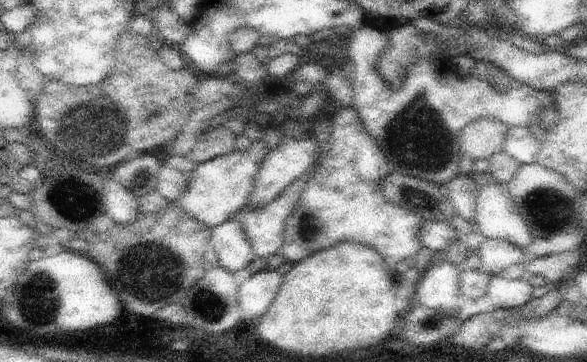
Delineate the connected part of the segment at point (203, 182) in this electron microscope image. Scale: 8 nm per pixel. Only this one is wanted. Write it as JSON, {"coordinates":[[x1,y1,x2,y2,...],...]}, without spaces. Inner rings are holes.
{"coordinates":[[259,140,259,142,251,142,249,150,245,150,245,152,233,150,225,156,217,156,209,162,195,166,195,170,191,174,187,174,189,186,183,192,183,196,179,196,177,204,189,216,201,220,209,228,215,228,223,222,229,222,235,214,241,212,243,206,247,206,251,202,251,192,255,188,257,172,259,172,267,154,269,154,267,144,263,140]]}

